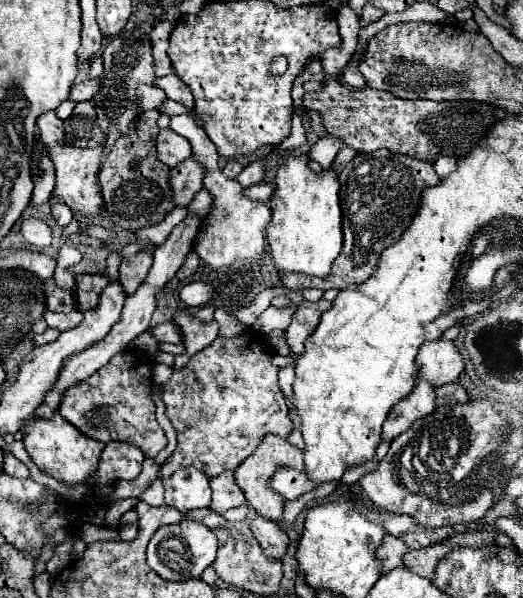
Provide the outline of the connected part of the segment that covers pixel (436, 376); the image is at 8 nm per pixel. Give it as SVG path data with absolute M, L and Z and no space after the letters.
M434 340L426 342L418 352L418 378L424 378L434 388L446 382L456 382L464 370L462 356L454 342Z

